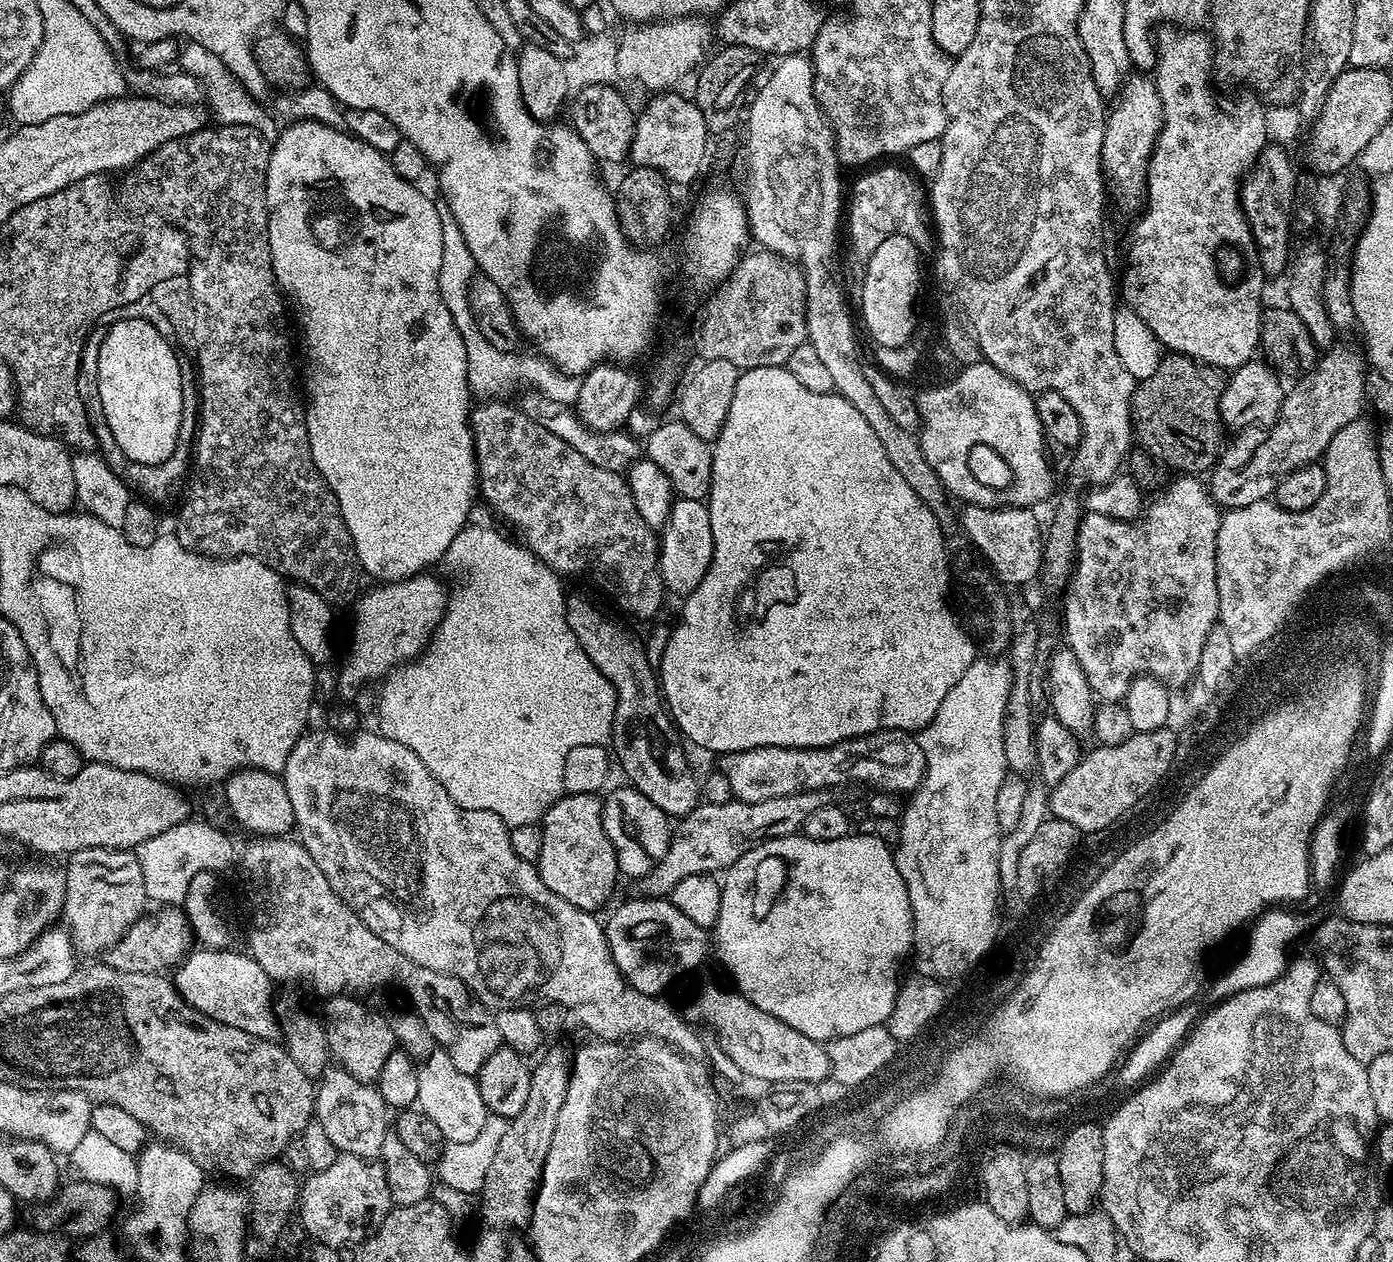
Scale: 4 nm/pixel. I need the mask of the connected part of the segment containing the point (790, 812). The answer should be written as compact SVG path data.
M805 790L778 798L766 798L762 802L742 802L733 798L722 806L698 803L695 809L671 829L666 854L651 872L643 877L643 895L648 898L664 898L682 882L682 878L694 874L716 874L727 870L742 854L746 854L766 840L783 836L795 836L810 818L810 813L829 803L829 793L824 790Z

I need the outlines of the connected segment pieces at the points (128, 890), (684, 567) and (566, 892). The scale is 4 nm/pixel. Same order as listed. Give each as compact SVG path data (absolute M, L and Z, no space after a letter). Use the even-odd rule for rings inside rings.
M83 848L71 853L67 860L68 869L63 869L62 872L64 877L62 920L65 920L63 923L66 925L66 931L71 936L77 953L103 953L116 943L145 911L146 897L139 855L135 851L122 848Z
M677 499L658 536L658 576L659 579L664 579L663 587L669 593L677 592L677 597L680 598L694 591L708 572L713 550L714 538L710 530L707 503L703 500Z
M564 794L542 817L538 871L542 882L583 912L595 913L616 888L616 851L602 826L602 800L593 794Z

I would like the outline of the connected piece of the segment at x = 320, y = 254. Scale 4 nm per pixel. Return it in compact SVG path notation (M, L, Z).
M297 120L289 123L287 127L279 133L279 136L271 145L268 154L268 173L266 174L266 194L268 195L268 245L272 251L272 269L276 272L276 283L285 293L296 299L296 304L300 307L300 324L304 327L304 344L308 347L308 360L312 365L308 368L308 396L306 392L306 419L308 422L308 441L314 462L318 470L324 476L324 481L331 486L334 494L340 503L340 509L344 515L346 526L352 535L352 541L356 547L356 559L359 567L364 568L375 579L380 582L391 582L393 580L403 580L405 576L415 576L423 573L427 564L435 562L439 556L443 557L448 551L450 542L466 526L469 519L468 511L472 508L472 492L474 496L474 481L477 479L476 471L476 445L472 443L472 425L470 423L470 389L467 380L467 352L463 344L462 336L455 328L451 320L451 314L443 305L442 298L439 296L438 276L442 267L442 228L440 226L441 211L432 206L432 200L424 192L416 189L417 185L411 180L403 180L395 172L389 157L383 152L374 150L374 146L364 144L357 140L355 136L339 128L330 128L324 124L312 120Z

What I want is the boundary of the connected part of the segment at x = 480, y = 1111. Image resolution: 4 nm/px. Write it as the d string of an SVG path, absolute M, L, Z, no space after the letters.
M433 1050L428 1059L419 1065L418 1107L428 1115L430 1122L434 1122L434 1126L438 1126L441 1137L454 1144L470 1142L470 1138L476 1137L478 1130L482 1130L490 1114L482 1102L475 1079L458 1070L448 1050Z

